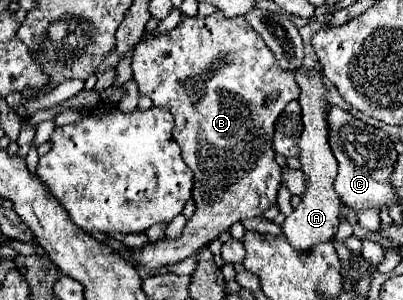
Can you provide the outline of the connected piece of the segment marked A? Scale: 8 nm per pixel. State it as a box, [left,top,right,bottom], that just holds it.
[282,71,340,251]

